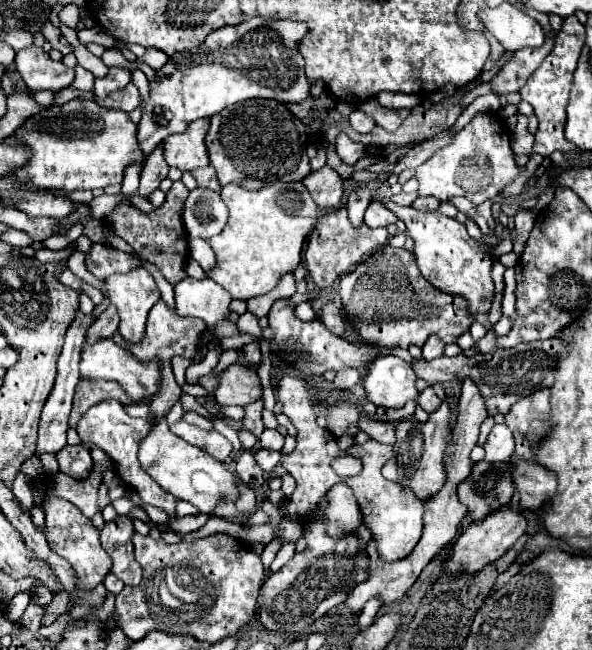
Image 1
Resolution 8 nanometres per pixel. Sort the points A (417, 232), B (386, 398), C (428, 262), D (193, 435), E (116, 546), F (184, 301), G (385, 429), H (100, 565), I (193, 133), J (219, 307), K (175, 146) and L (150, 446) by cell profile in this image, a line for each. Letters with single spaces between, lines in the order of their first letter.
A C
B
D
E
F J
G
H
I K
L

